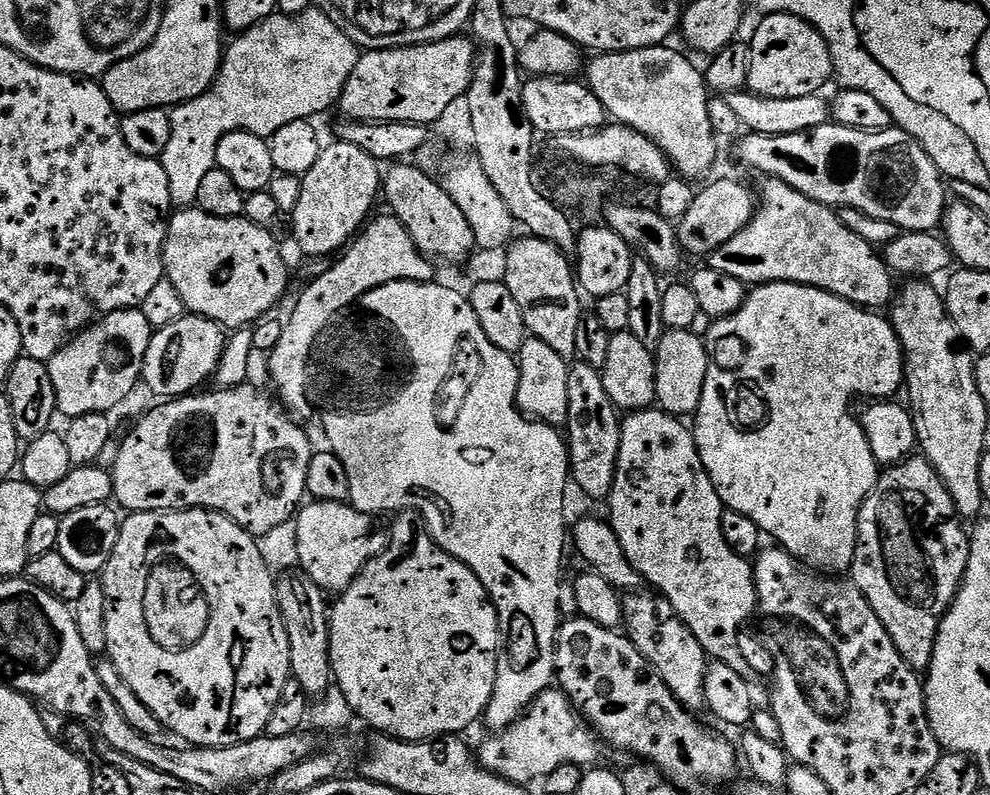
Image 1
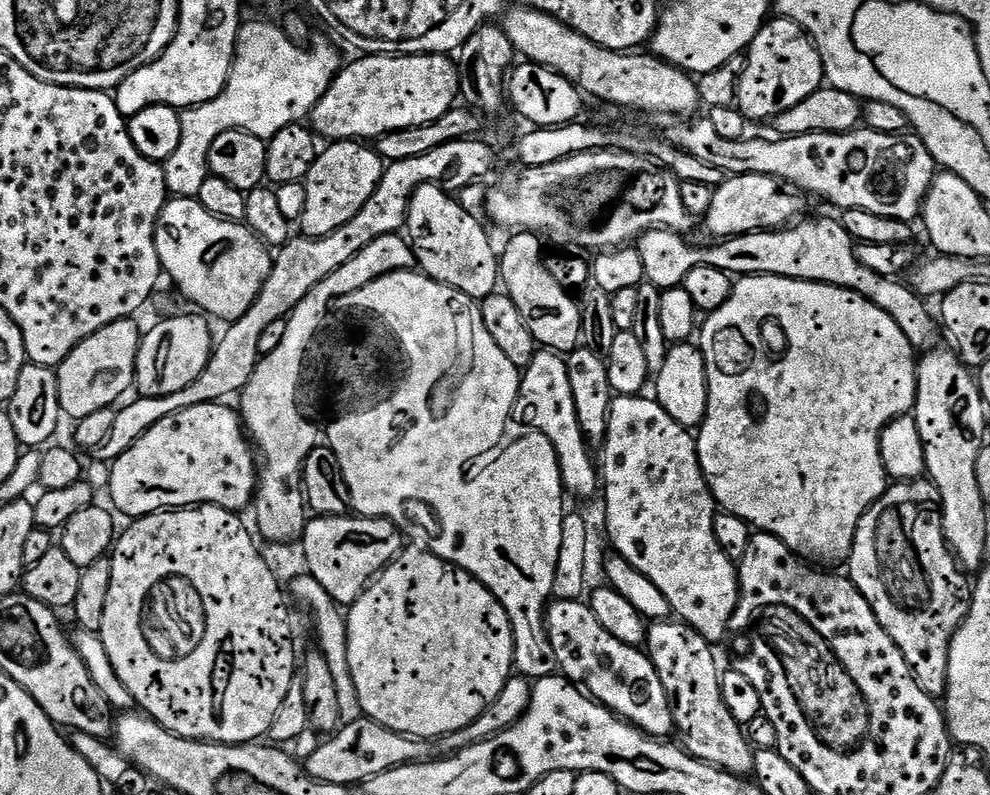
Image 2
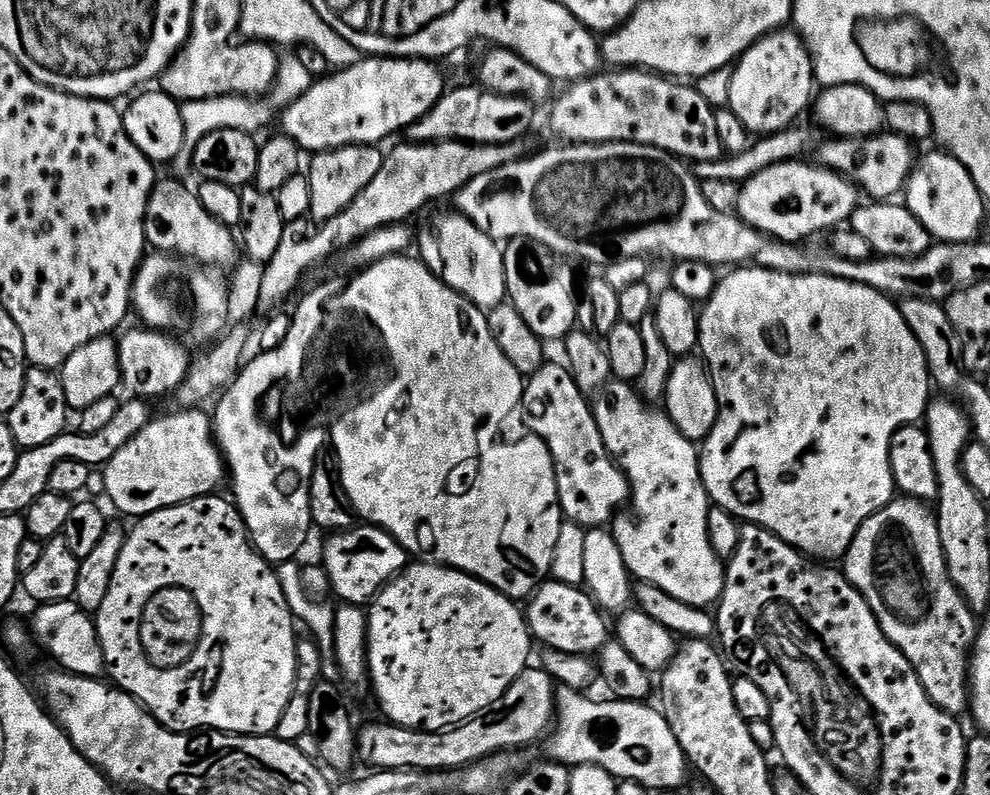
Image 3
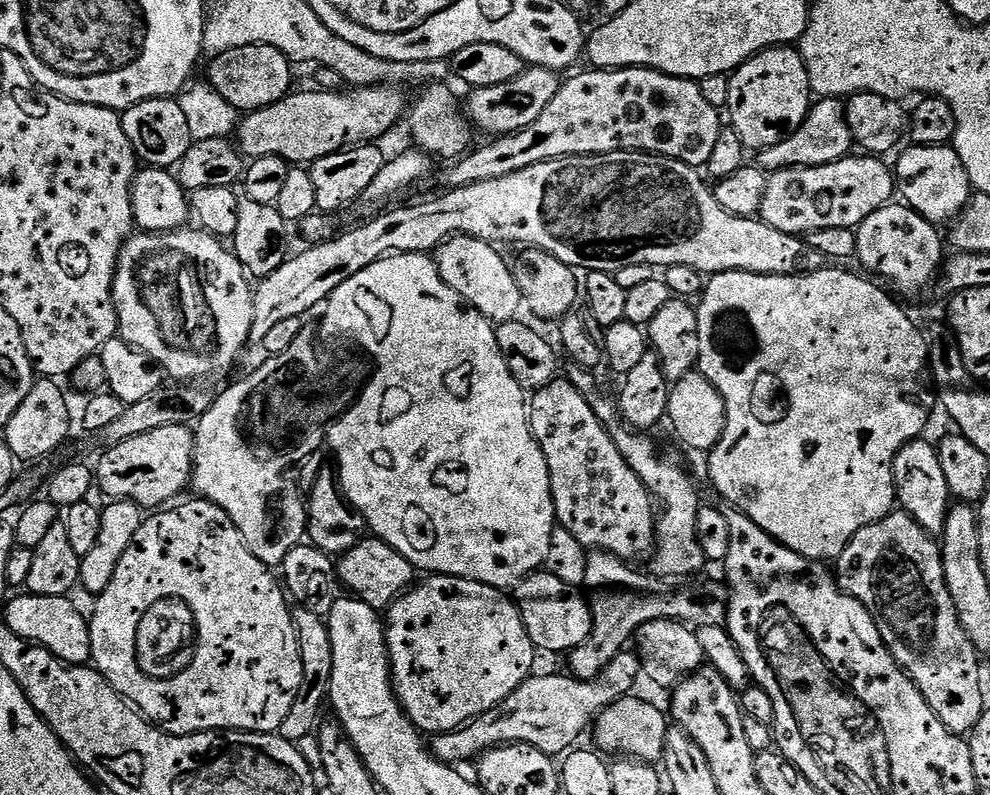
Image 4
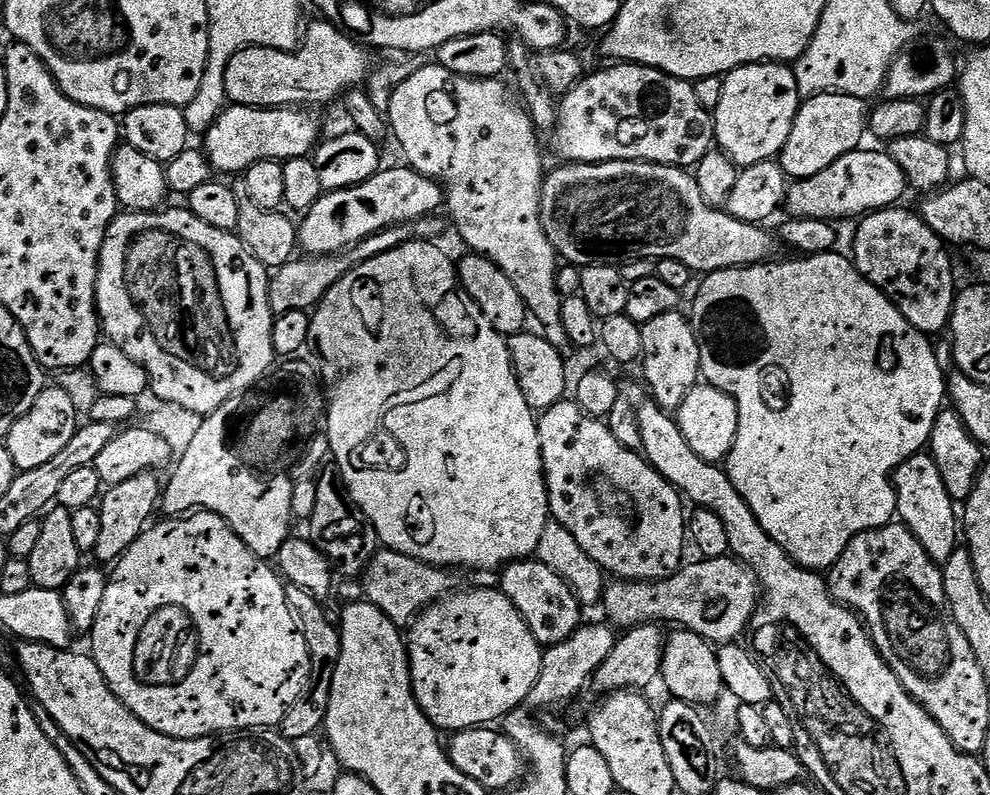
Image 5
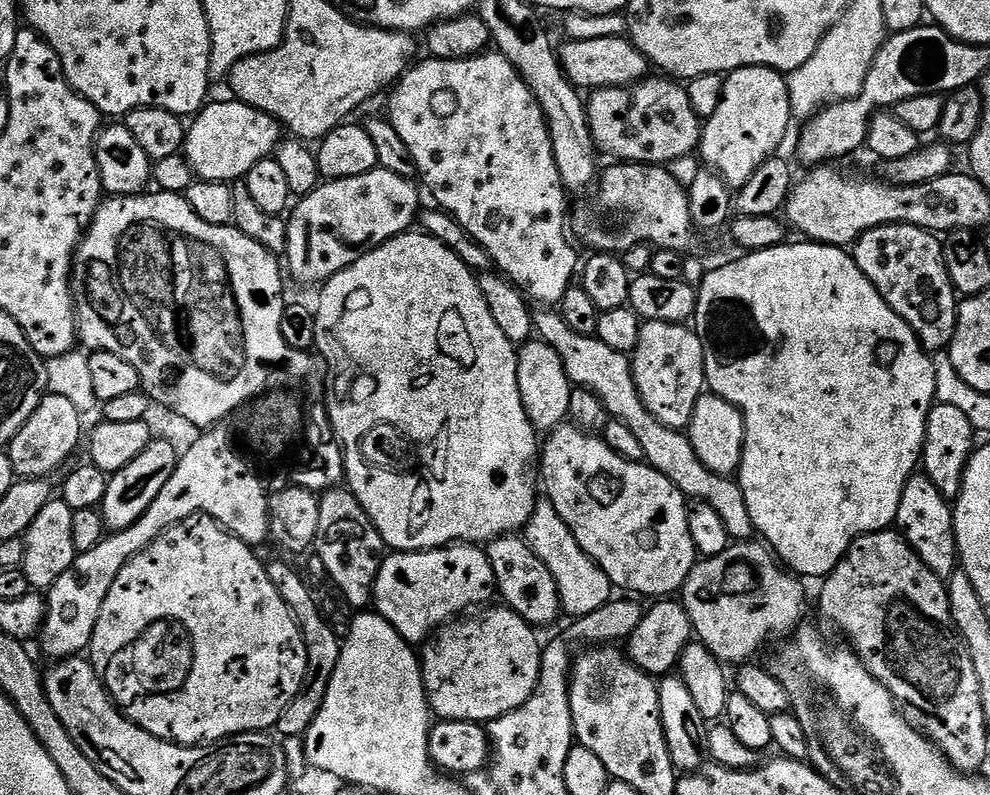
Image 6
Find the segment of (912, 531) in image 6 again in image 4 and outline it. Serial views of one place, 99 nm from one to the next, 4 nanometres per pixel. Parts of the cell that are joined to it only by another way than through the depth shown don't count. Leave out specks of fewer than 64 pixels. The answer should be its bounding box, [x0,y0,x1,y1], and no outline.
[892,438,952,538]

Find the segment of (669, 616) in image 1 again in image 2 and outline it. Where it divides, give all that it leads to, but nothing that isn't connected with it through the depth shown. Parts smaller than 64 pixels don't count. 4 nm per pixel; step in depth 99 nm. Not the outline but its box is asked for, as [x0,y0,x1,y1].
[646,618,755,776]

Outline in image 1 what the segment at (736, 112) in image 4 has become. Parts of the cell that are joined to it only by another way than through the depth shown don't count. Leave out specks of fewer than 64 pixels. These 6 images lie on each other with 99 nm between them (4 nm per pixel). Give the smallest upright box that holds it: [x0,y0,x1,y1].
[748,12,834,98]

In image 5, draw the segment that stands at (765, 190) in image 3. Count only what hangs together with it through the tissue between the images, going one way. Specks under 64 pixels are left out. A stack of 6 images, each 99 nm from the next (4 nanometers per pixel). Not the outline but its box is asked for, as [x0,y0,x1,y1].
[786,150,910,222]

